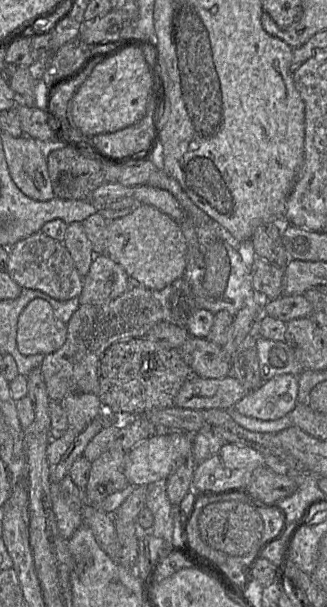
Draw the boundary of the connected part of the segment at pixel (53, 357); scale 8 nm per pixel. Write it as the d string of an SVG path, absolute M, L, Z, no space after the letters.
M180 277L161 290L149 290L143 286L132 286L119 297L99 305L80 305L67 323L67 334L64 344L55 352L45 355L40 368L46 385L47 395L51 401L60 401L73 393L90 393L98 395L98 370L105 350L119 341L132 338L143 338L146 333L159 322L168 322L180 327L186 327L191 315L198 309L196 299L190 284Z

